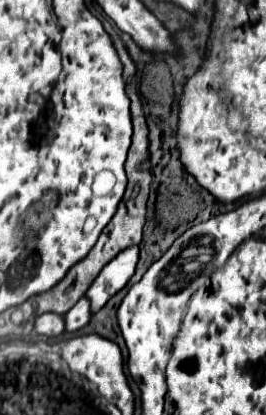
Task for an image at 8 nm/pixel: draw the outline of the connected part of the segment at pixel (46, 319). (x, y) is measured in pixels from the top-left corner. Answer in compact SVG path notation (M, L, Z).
M43 313L35 321L35 331L47 337L57 337L65 331L65 317L55 313Z

